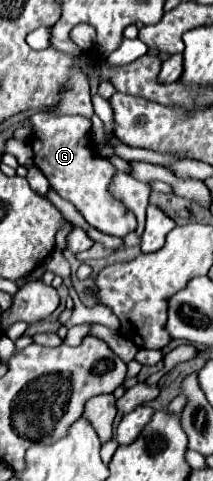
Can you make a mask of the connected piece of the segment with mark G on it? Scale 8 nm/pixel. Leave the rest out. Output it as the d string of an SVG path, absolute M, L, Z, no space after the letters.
M37 113L29 119L31 123L31 147L35 167L47 177L53 191L57 191L65 201L73 203L75 209L85 217L85 221L99 229L105 235L125 237L135 231L137 219L133 211L129 211L111 191L111 181L117 169L109 159L99 157L95 153L91 141L91 119L81 115L53 115L53 113Z

